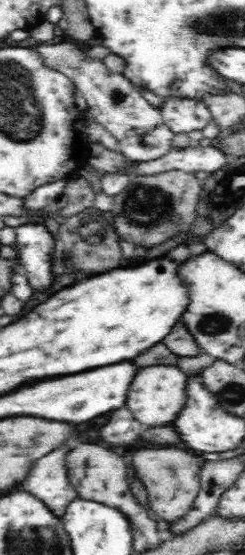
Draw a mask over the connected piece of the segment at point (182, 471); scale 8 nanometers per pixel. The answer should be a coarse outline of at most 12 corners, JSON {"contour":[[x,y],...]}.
{"contour":[[143,449],[133,467],[160,519],[182,518],[199,493],[201,459]]}

